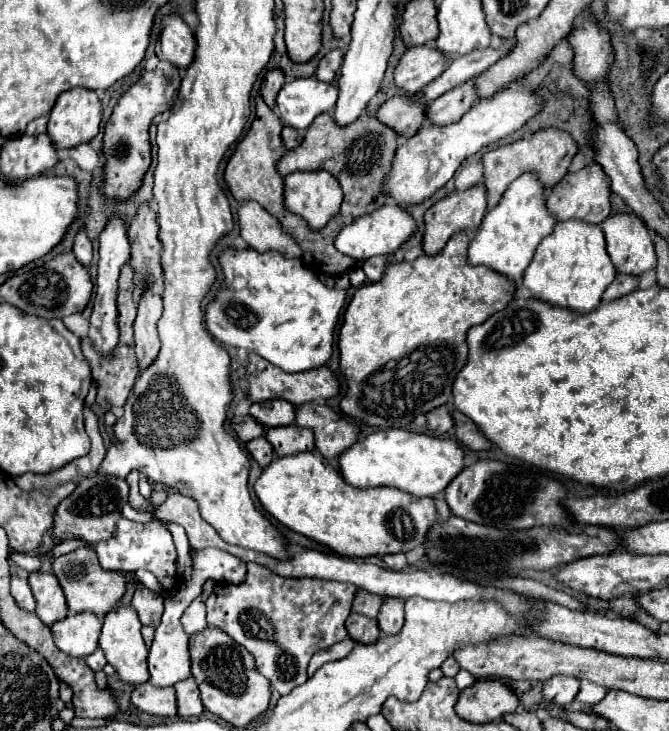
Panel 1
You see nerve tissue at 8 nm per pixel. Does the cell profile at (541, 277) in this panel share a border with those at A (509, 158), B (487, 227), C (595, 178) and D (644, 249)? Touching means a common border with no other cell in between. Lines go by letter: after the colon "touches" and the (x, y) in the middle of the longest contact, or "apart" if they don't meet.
A: apart
B: touches (535, 251)
C: touches (580, 219)
D: touches (606, 248)

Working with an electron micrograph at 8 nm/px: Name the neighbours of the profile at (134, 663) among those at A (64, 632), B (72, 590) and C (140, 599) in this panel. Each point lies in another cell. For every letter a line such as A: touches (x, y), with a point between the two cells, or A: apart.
A: touches (100, 632)
B: touches (109, 610)
C: touches (137, 614)

